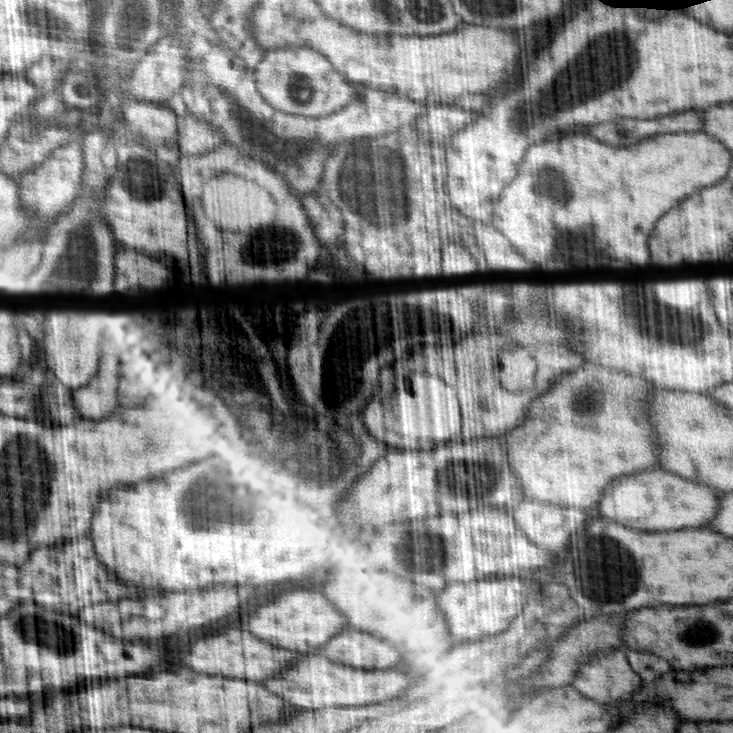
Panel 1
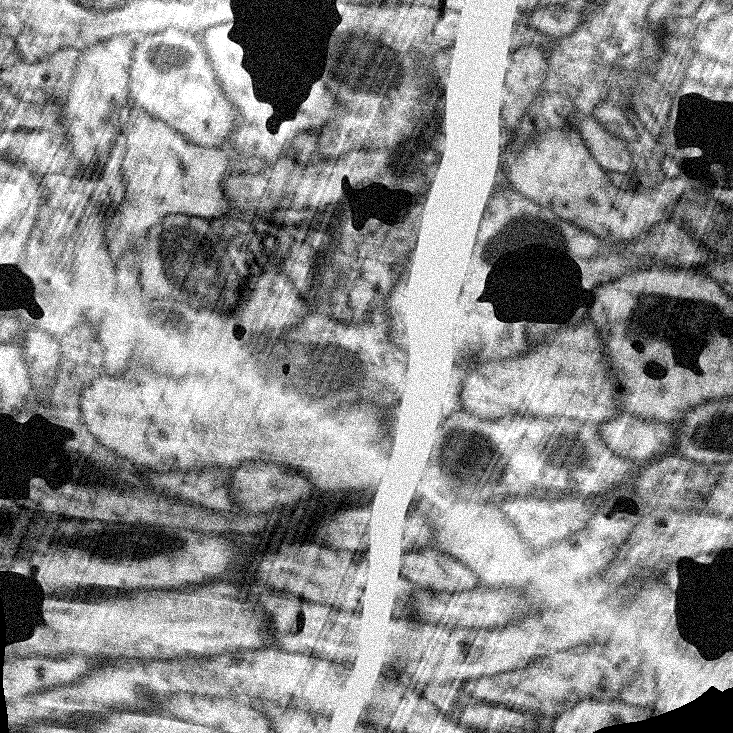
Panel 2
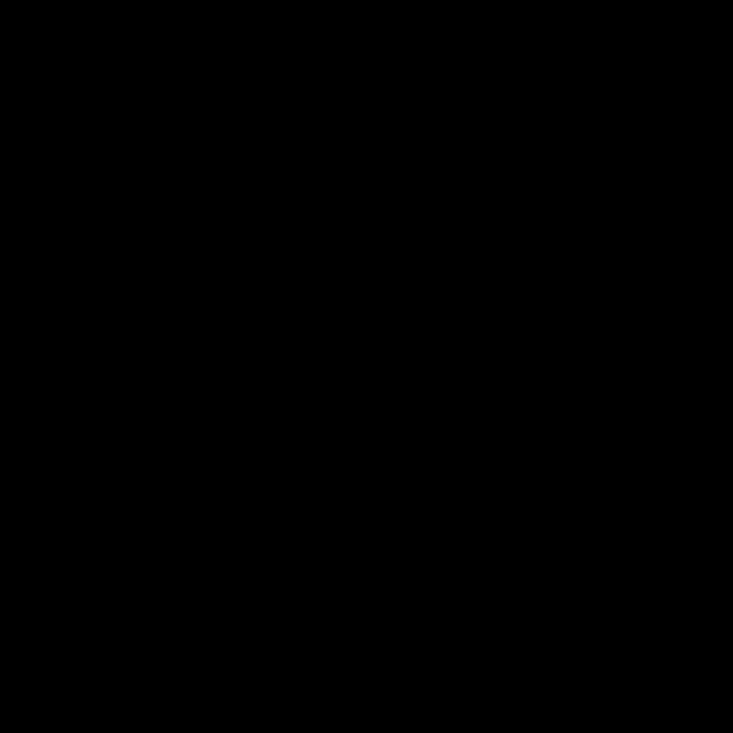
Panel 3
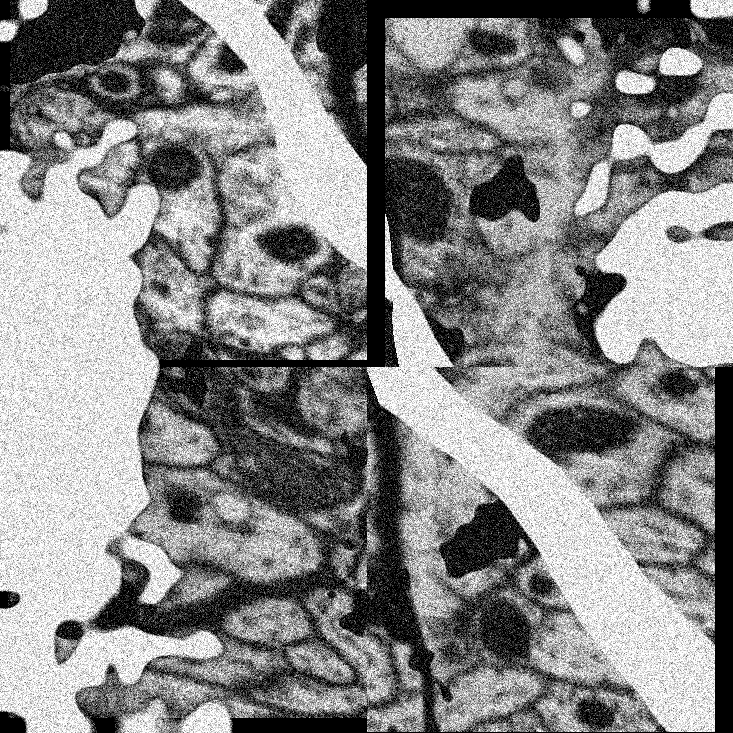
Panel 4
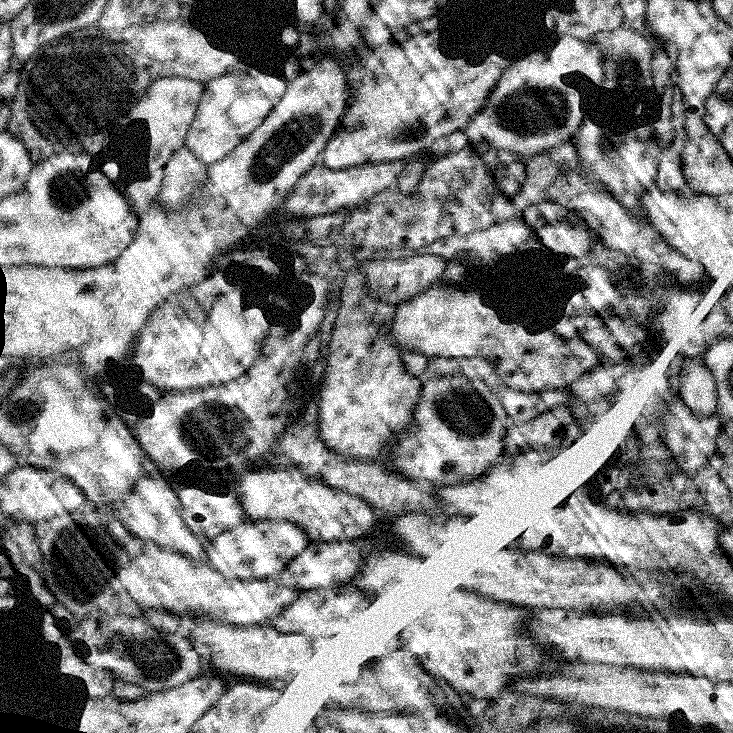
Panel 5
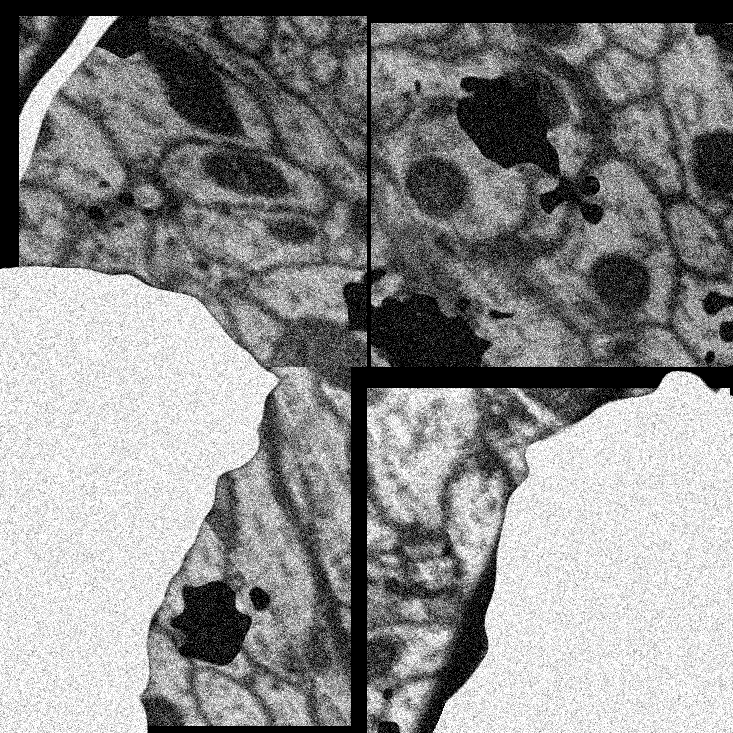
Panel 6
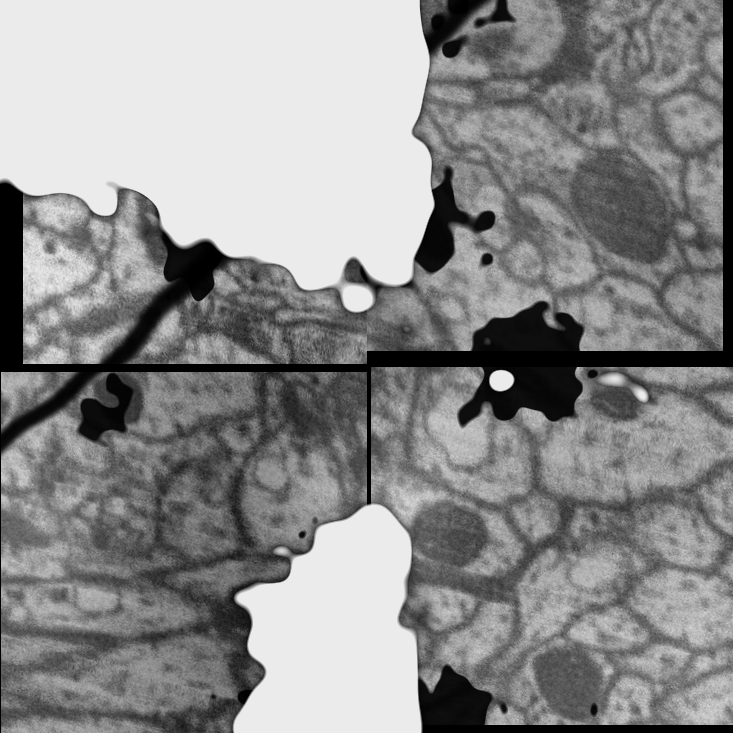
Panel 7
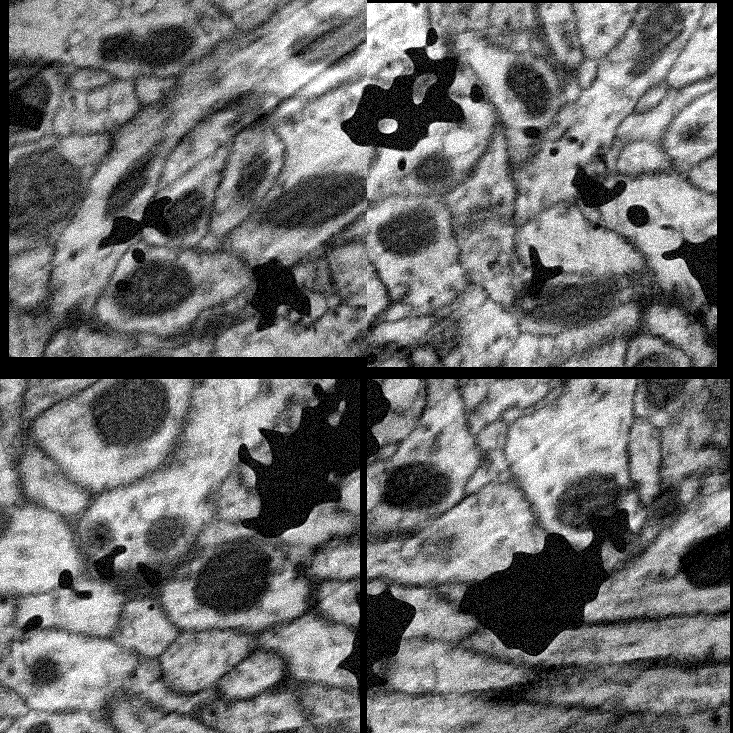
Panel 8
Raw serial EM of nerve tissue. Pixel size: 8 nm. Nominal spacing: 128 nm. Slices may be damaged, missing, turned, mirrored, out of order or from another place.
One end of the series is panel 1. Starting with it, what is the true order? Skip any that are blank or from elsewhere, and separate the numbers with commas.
1, 4, 2, 7, 5, 6, 8

